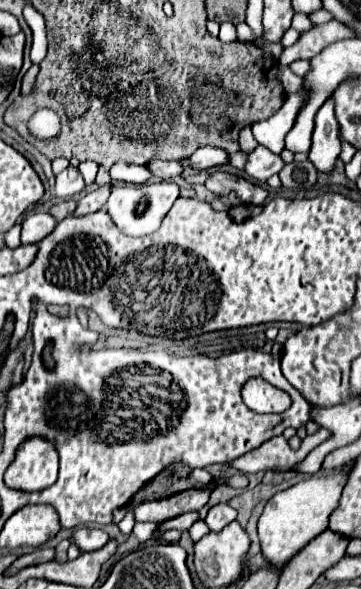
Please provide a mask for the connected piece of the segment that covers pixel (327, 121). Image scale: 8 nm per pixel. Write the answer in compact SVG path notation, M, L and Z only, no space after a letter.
M330 97L316 113L310 161L318 171L332 171L340 155L340 125L334 115L334 97Z

